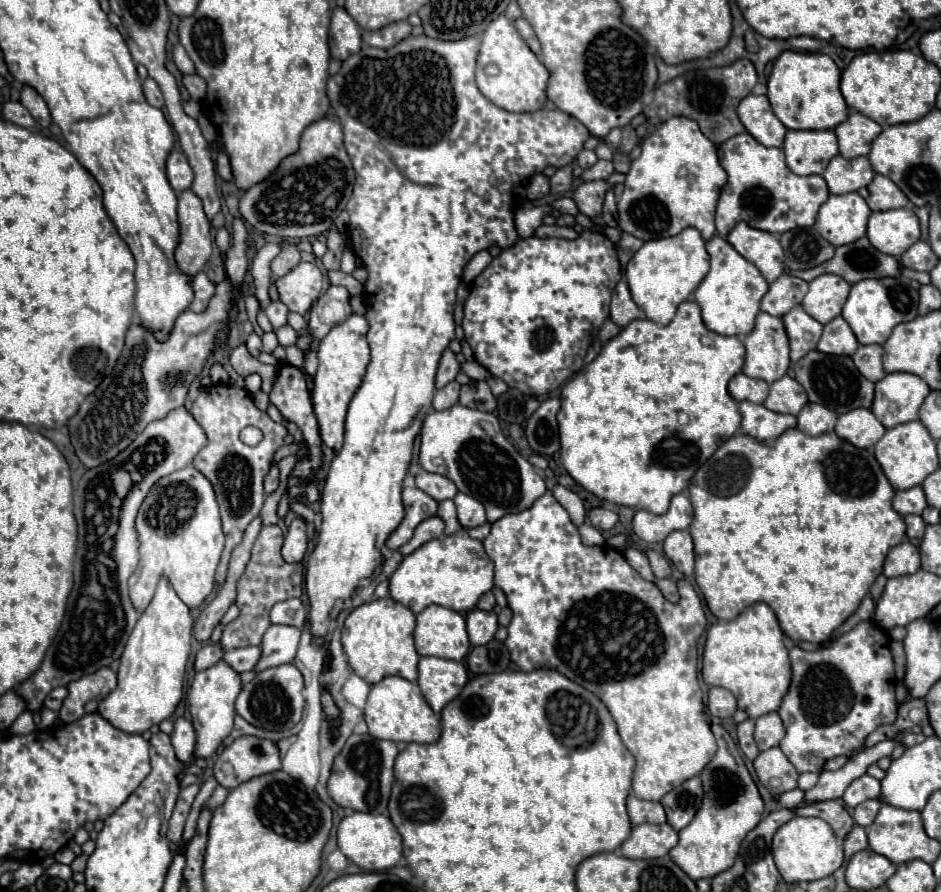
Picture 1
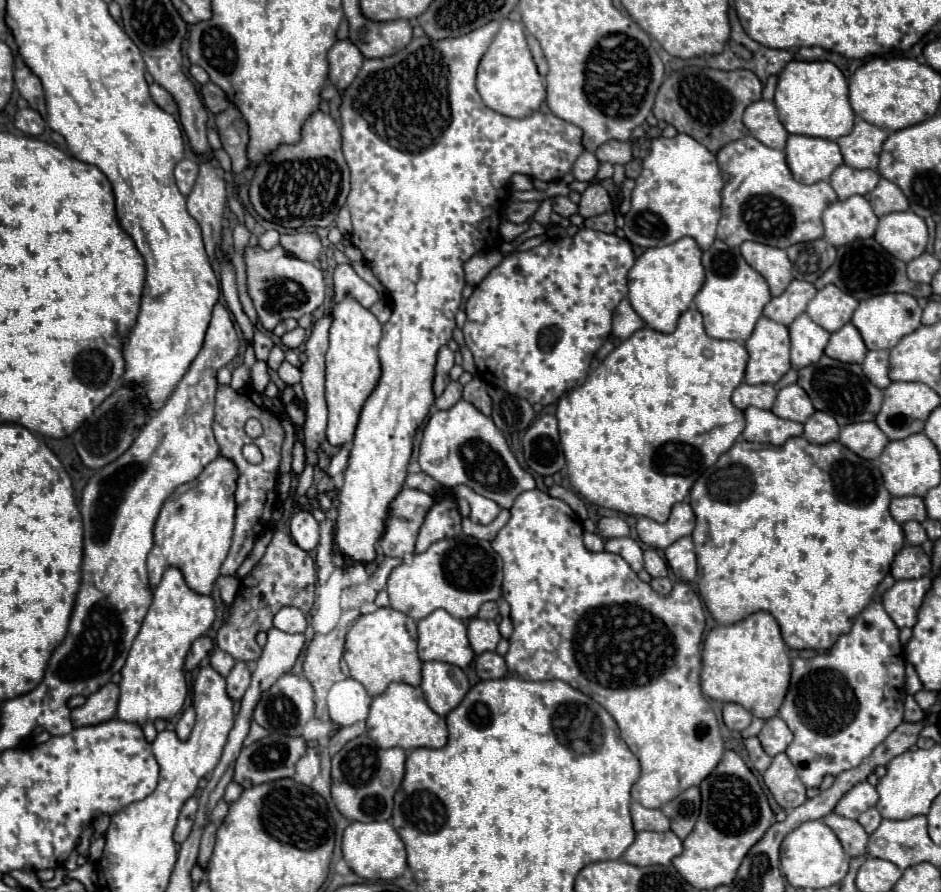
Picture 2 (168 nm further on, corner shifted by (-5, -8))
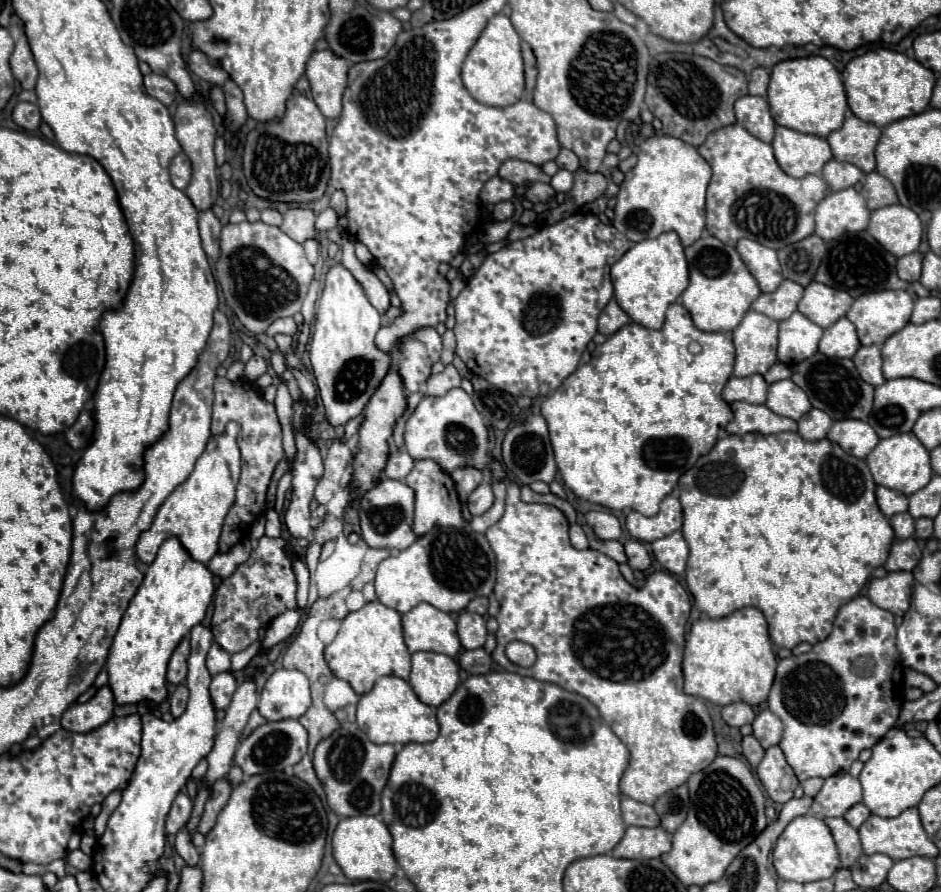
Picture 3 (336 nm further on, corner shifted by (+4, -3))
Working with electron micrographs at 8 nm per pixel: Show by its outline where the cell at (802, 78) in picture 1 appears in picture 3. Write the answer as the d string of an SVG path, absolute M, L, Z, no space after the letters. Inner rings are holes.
M819 55L777 63L771 73L767 101L777 125L817 137L827 137L829 133L837 131L843 125L847 111L841 75L827 59Z

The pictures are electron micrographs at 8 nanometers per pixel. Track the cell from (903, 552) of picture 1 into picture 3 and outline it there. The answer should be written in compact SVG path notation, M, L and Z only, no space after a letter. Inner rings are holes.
M913 537L897 539L885 561L887 571L913 571L921 561L921 549Z

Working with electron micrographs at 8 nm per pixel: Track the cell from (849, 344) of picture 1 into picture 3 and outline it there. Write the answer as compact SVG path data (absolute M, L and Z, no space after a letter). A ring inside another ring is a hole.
M841 317L835 325L827 327L819 341L819 351L823 355L833 355L839 359L853 357L859 347L861 347L861 343L857 339L855 325L847 317Z

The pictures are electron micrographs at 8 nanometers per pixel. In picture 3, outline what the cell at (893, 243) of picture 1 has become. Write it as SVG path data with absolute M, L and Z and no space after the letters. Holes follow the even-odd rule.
M899 203L873 211L867 231L895 257L913 253L923 233L917 213Z

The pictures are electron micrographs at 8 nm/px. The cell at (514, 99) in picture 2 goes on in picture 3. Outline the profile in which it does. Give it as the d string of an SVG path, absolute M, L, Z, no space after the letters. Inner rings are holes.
M499 13L493 19L489 19L487 27L483 29L481 37L471 47L463 63L461 77L471 97L491 107L509 107L523 97L525 73L523 73L523 59L521 59L521 39L515 27L511 25L509 17Z

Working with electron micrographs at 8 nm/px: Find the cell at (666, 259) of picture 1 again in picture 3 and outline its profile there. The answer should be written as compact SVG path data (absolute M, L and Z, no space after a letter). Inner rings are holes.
M675 231L635 243L613 267L611 279L615 285L615 299L619 307L639 325L647 329L661 329L665 323L665 311L679 299L689 283L689 267L683 253L683 245Z

